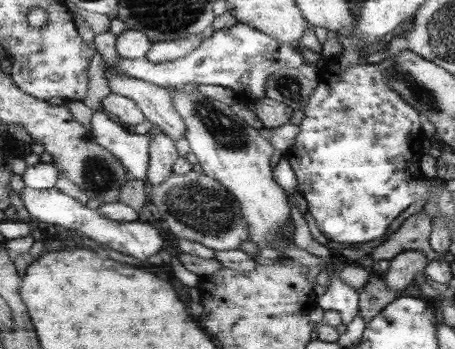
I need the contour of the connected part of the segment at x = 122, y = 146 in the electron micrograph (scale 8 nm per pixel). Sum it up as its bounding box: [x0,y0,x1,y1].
[90,111,151,181]

